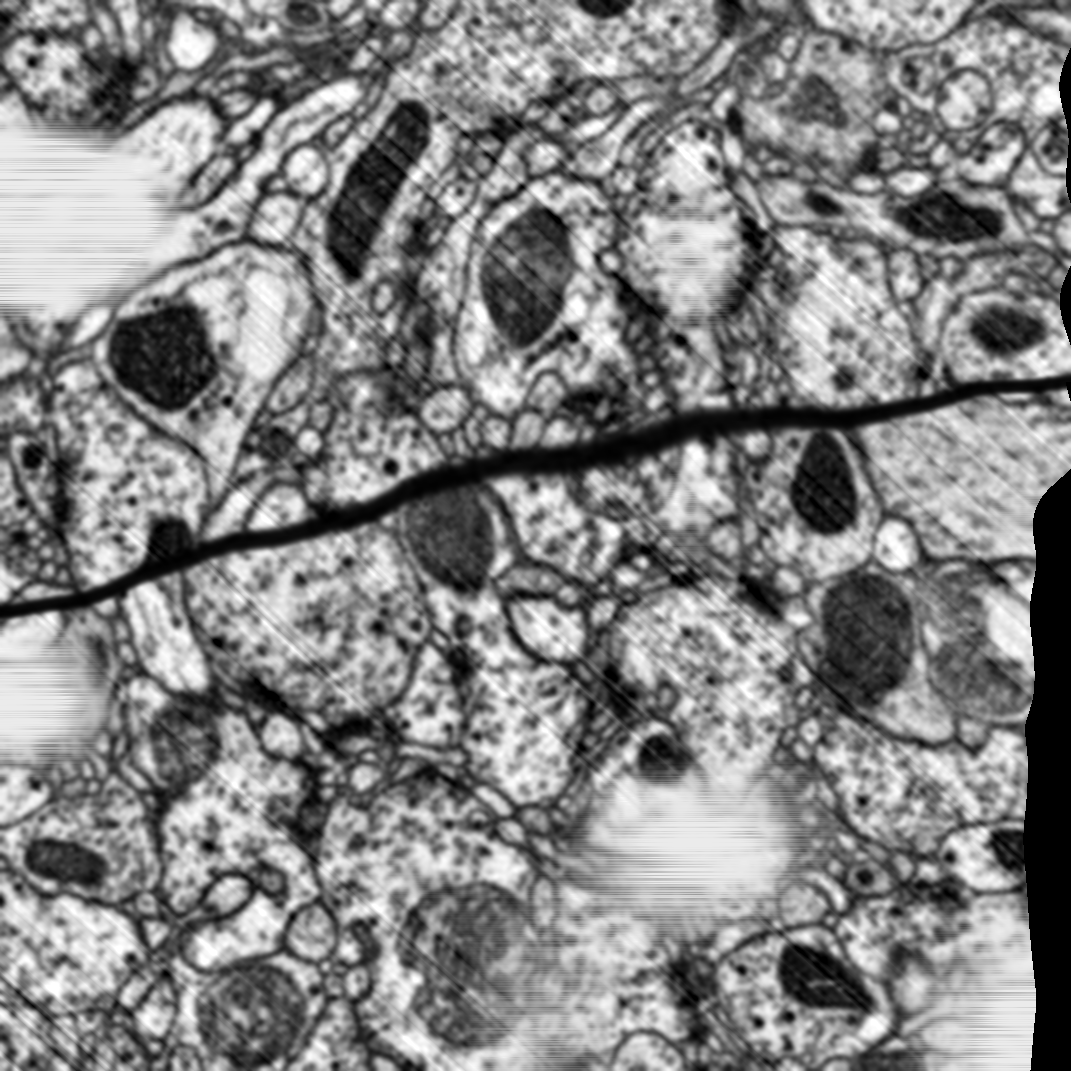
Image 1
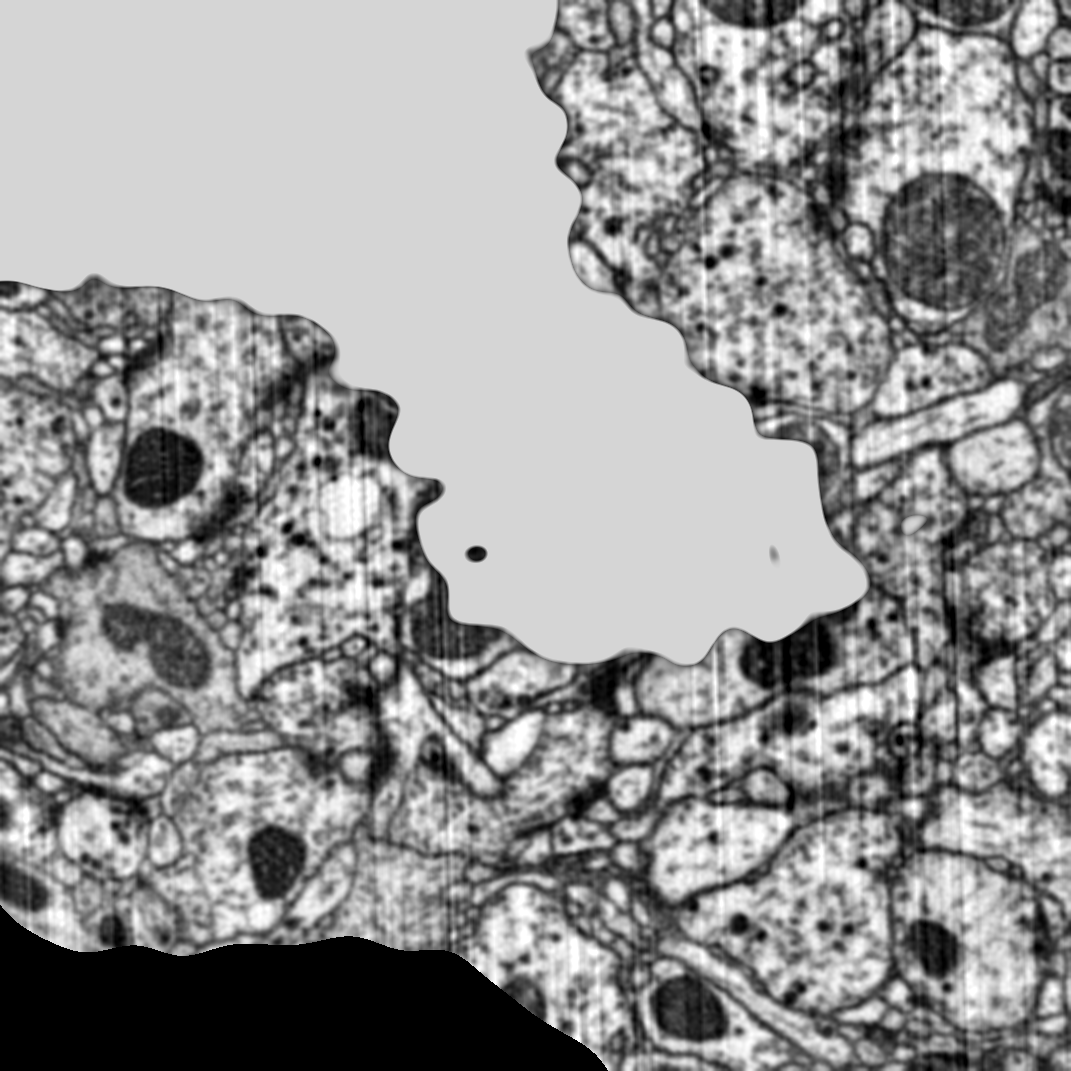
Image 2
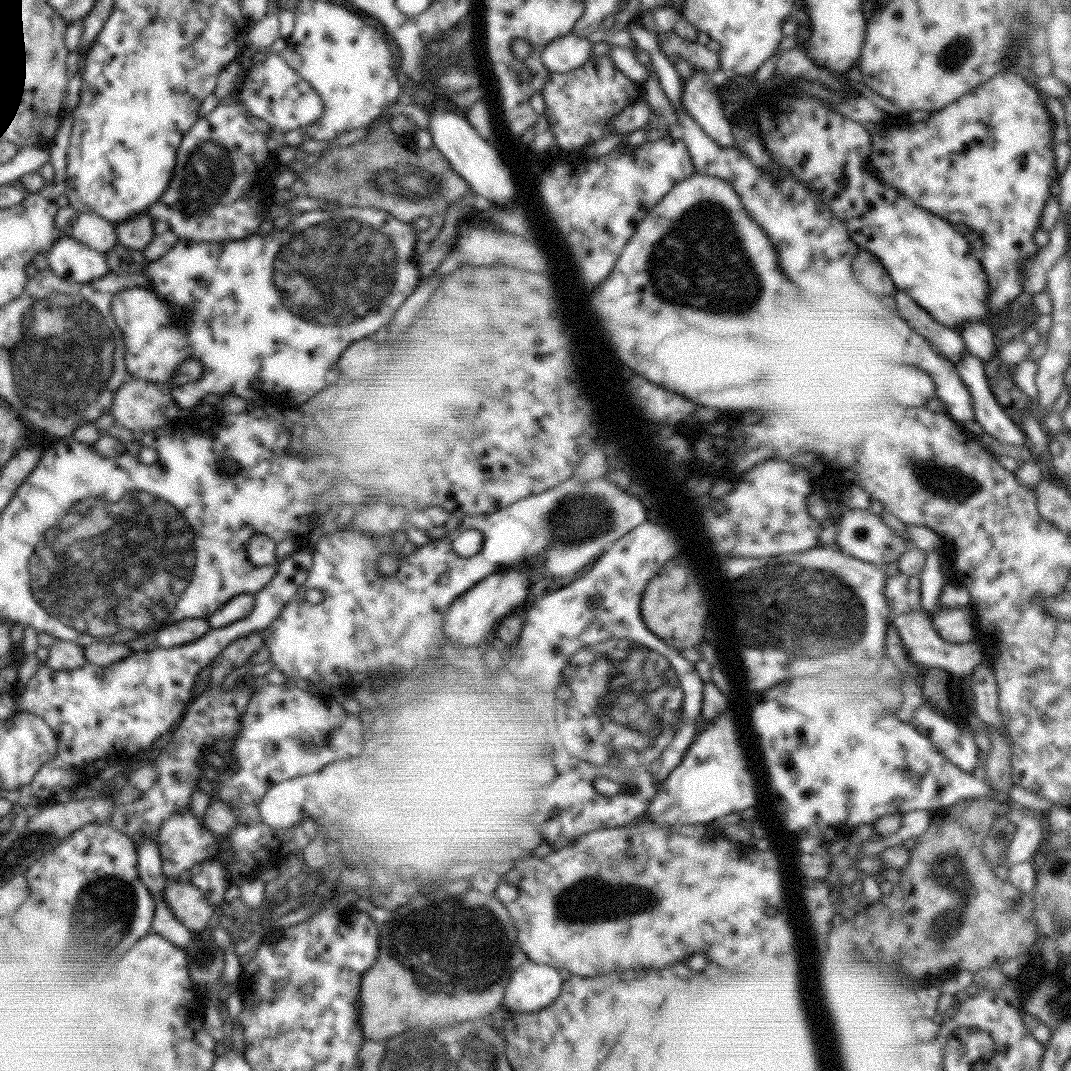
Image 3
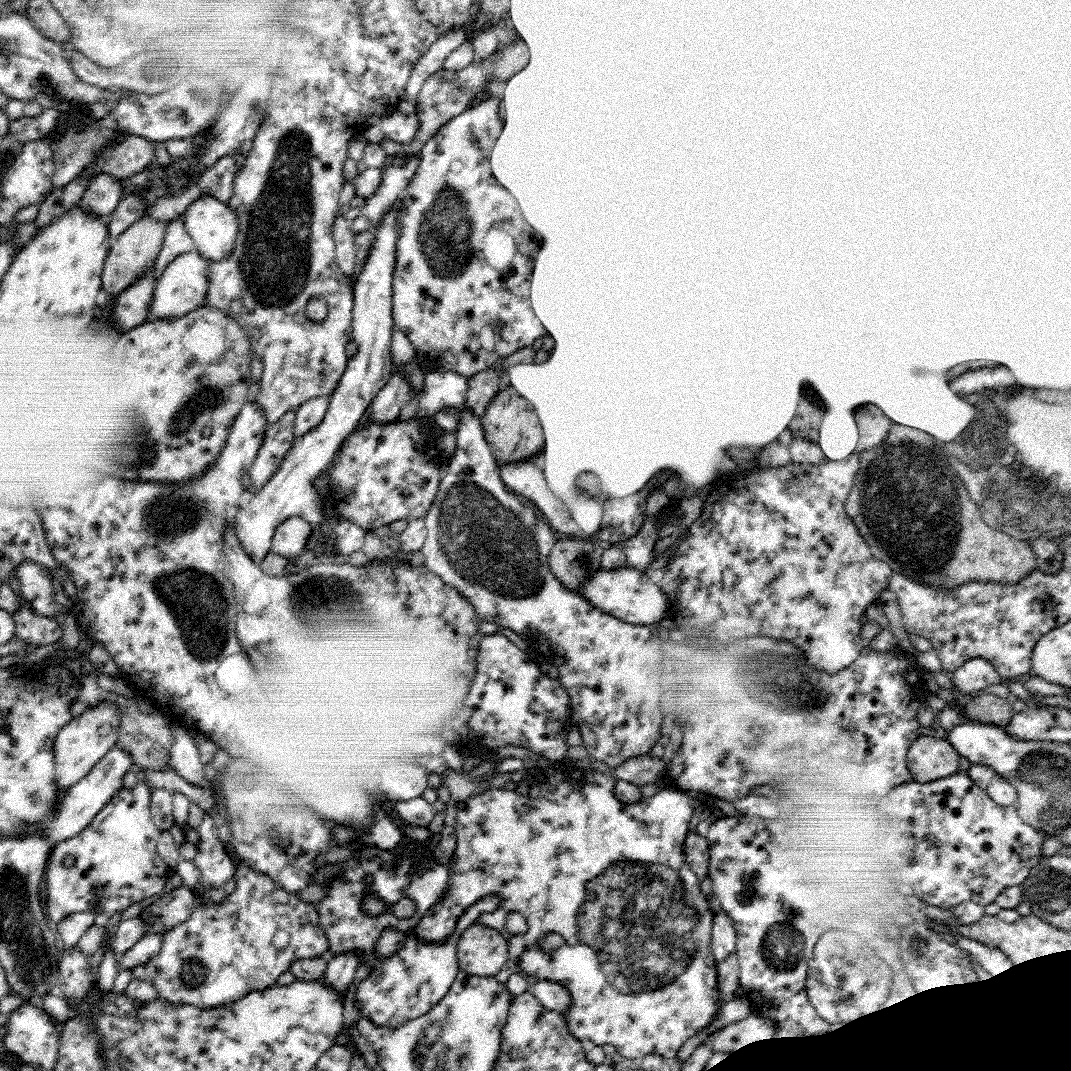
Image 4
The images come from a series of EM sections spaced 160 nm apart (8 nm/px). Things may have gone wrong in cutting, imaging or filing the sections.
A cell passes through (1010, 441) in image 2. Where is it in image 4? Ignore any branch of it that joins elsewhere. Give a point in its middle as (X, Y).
(80, 743)

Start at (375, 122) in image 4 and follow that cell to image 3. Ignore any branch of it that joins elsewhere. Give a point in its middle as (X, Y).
(925, 648)

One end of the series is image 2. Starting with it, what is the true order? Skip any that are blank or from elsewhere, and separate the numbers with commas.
2, 3, 1, 4

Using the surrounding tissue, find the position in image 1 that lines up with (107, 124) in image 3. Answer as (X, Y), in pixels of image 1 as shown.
(31, 958)

